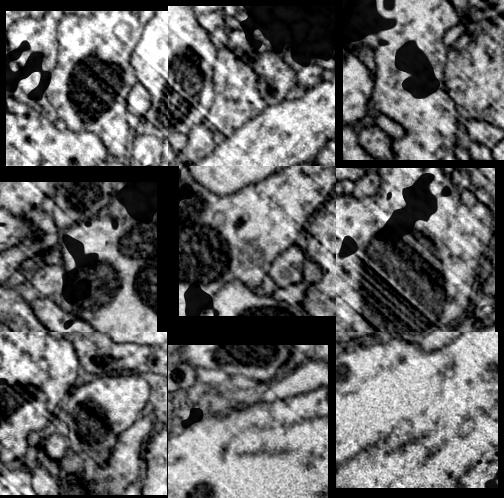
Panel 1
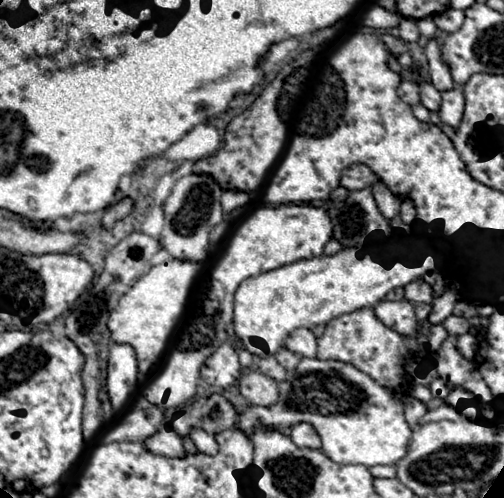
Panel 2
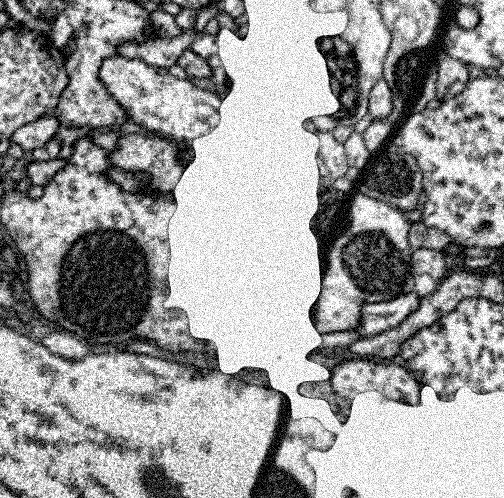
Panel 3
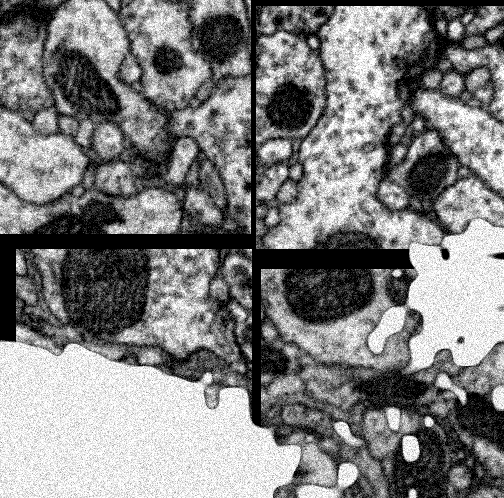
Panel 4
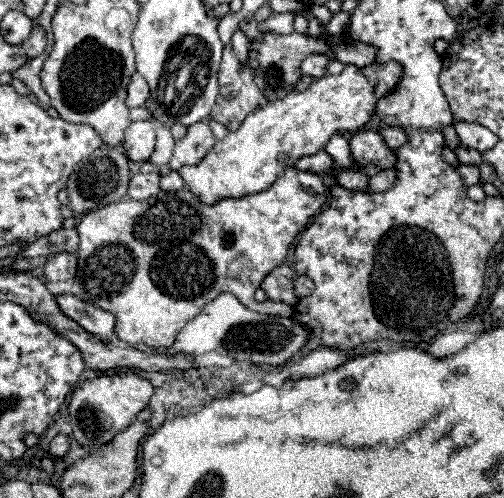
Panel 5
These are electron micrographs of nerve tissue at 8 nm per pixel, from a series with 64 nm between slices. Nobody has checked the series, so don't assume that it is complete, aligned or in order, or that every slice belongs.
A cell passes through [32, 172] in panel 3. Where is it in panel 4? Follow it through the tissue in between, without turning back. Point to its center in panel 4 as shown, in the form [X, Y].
[287, 192]

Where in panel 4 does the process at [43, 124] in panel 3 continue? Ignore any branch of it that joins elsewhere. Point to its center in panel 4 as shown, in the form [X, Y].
[278, 150]

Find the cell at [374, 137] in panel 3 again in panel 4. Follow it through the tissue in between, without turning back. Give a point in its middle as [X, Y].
[107, 143]

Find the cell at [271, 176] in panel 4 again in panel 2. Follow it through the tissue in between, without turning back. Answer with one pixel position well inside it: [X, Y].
[430, 97]

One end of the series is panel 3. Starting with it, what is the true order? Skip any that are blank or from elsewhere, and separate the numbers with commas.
3, 5, 1, 2, 4

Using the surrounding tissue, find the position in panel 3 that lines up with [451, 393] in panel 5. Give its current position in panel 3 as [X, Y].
[63, 397]

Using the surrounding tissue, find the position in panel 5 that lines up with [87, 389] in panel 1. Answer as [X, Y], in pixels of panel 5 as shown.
[89, 393]

